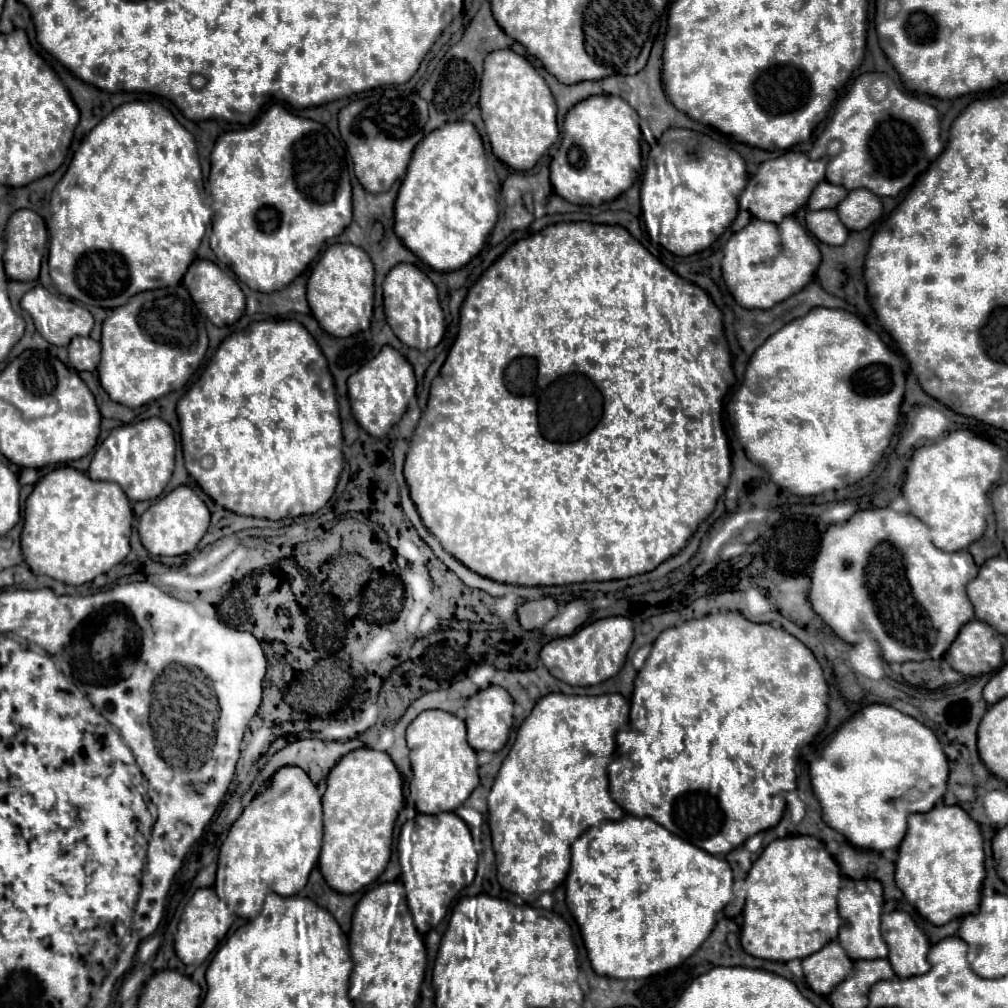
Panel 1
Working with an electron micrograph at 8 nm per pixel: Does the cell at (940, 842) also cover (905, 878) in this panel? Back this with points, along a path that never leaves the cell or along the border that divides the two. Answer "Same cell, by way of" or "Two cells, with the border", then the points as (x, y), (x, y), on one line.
Same cell, by way of (902, 871)

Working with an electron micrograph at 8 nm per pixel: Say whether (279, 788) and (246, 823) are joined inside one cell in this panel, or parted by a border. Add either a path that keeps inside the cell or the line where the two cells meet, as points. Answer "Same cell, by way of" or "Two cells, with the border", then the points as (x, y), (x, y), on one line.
Same cell, by way of (266, 809)

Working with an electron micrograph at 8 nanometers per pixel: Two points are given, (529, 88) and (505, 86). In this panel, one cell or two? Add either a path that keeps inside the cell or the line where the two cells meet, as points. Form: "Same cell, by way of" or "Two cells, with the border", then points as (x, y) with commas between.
Same cell, by way of (524, 91)

